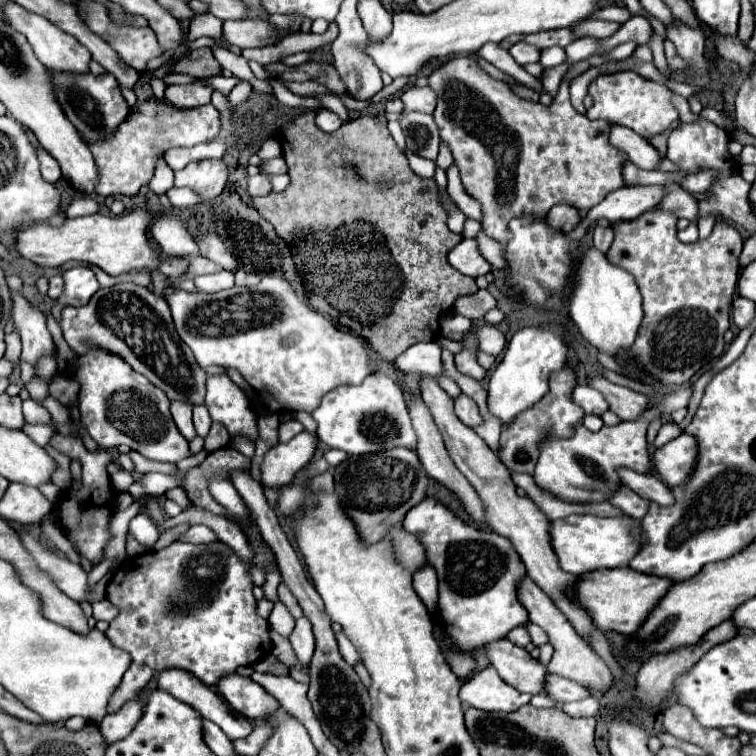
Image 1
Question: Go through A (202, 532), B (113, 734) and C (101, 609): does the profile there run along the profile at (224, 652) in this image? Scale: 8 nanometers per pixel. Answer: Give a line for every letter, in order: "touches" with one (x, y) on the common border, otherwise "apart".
A: touches (196, 543)
B: touches (126, 701)
C: touches (113, 605)

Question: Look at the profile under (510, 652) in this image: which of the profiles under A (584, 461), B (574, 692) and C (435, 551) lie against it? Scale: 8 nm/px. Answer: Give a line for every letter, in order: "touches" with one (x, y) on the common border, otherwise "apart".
A: apart
B: touches (545, 686)
C: touches (493, 641)

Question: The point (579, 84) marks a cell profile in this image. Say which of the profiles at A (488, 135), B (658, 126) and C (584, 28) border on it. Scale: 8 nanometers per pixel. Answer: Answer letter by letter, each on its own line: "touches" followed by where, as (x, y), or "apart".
A: touches (571, 102)
B: touches (590, 83)
C: apart

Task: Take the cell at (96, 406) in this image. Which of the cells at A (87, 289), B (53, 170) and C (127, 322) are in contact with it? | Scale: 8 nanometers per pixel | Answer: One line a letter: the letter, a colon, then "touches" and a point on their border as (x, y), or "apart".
A: apart
B: apart
C: touches (131, 367)

